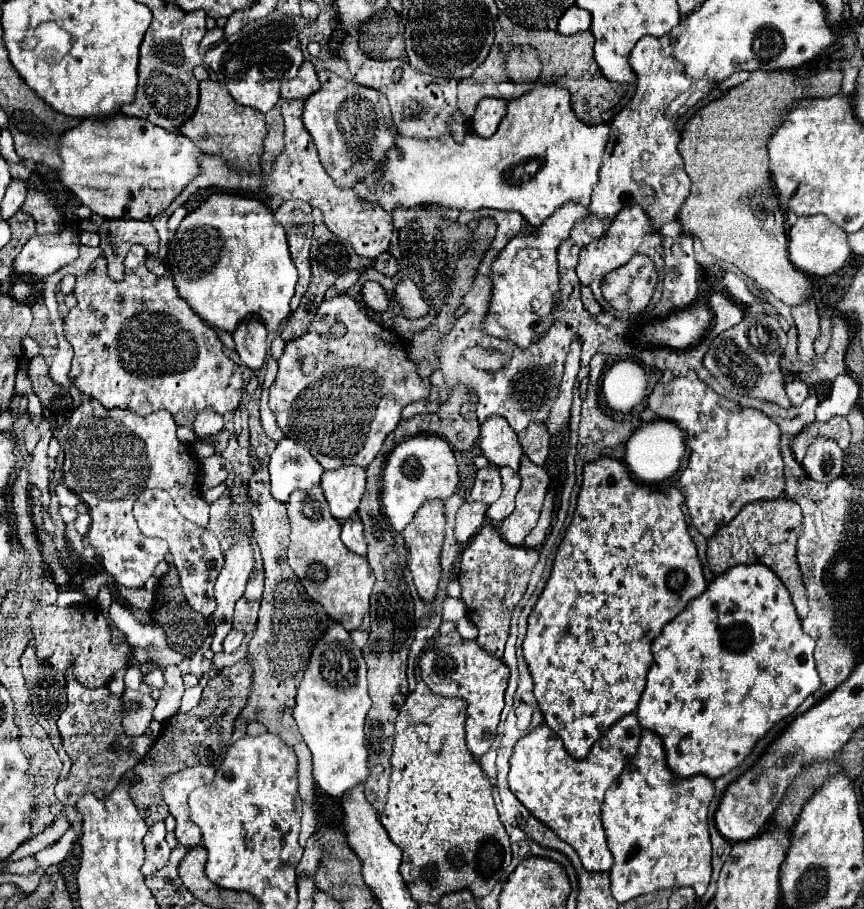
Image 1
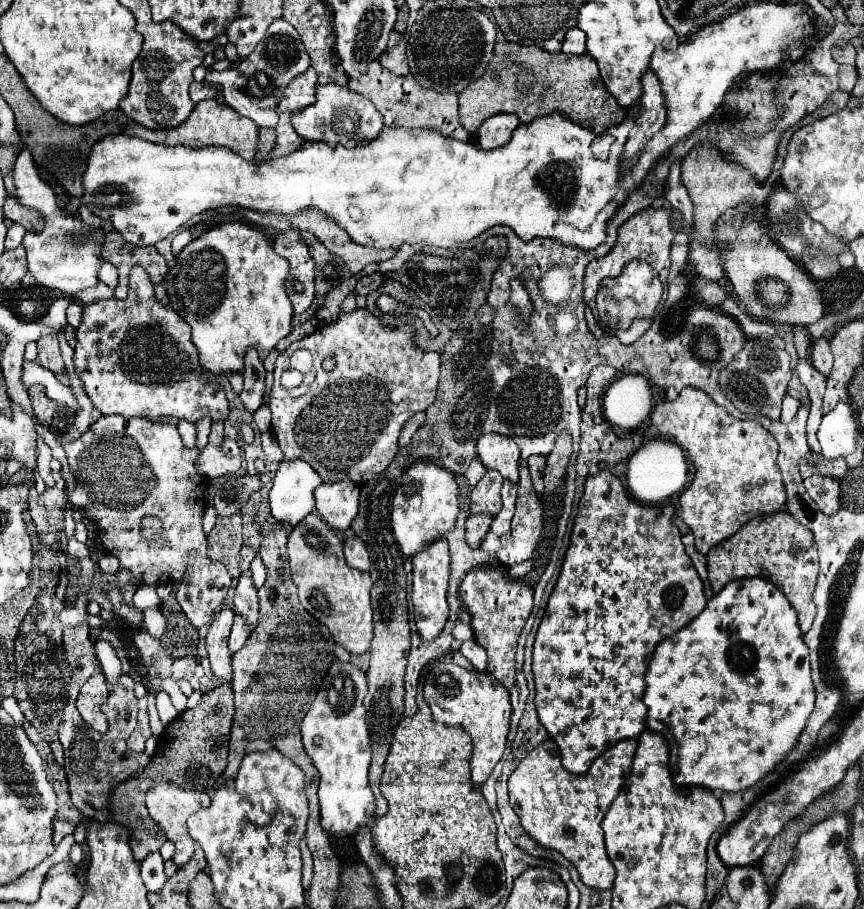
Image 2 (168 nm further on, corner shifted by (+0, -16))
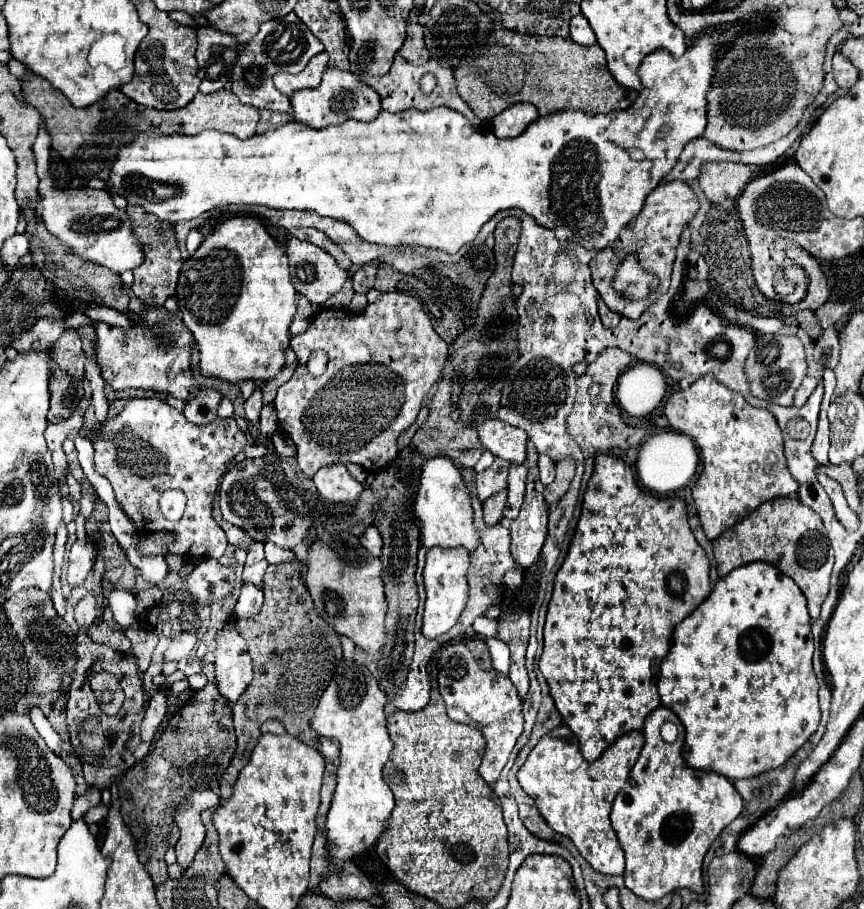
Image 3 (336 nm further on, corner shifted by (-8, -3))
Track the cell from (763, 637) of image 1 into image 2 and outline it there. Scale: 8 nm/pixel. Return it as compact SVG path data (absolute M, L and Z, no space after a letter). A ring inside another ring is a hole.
M743 578L727 584L691 624L655 648L643 702L649 708L647 728L661 732L669 742L669 770L675 784L739 792L787 758L815 704L809 648L801 636L797 612L783 592L765 578Z

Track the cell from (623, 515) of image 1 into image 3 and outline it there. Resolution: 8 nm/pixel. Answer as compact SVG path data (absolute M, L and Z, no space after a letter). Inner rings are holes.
M599 453L595 457L595 469L593 475L589 479L587 491L583 495L583 509L581 509L581 517L569 547L569 553L561 565L561 569L555 575L555 587L553 587L553 597L547 609L547 621L545 621L545 647L543 647L543 655L539 659L539 669L549 685L551 697L555 701L557 711L561 713L563 721L567 723L567 727L577 735L579 739L579 747L583 753L583 759L587 761L595 761L599 759L599 755L619 737L625 735L629 731L641 729L645 717L655 711L661 705L659 693L657 693L657 679L659 679L659 665L663 661L663 657L669 651L669 643L671 643L671 633L673 627L677 623L681 623L689 613L693 613L711 593L711 581L709 581L709 559L705 555L705 551L699 547L699 543L695 541L689 523L687 523L687 509L685 509L685 501L679 497L653 497L651 493L643 493L635 481L635 473L633 469L621 461L615 459L611 455L603 455Z

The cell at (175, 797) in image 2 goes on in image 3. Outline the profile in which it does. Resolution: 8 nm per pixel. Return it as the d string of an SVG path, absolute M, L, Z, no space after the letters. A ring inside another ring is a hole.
M191 789L187 797L175 807L173 819L181 831L181 837L175 845L177 863L185 869L191 865L197 849L205 839L205 827L201 823L201 811L219 805L219 797L211 789Z

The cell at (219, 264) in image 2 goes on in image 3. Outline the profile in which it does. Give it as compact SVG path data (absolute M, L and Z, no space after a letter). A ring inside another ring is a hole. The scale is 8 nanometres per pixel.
M231 217L223 221L199 249L183 261L177 301L183 323L195 337L199 349L199 369L203 375L213 375L231 383L245 379L267 381L285 365L283 351L289 347L289 327L297 309L297 291L289 279L285 249L267 233L261 219Z

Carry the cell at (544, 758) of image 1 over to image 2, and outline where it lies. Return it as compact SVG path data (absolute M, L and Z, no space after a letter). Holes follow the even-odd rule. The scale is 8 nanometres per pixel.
M549 738L539 744L535 752L525 756L509 776L511 806L521 818L523 828L537 844L561 852L577 868L583 884L589 888L607 890L613 886L615 868L605 852L601 820L619 794L627 770L631 770L635 750L637 740L621 740L603 752L587 774L577 776L563 768L559 746Z

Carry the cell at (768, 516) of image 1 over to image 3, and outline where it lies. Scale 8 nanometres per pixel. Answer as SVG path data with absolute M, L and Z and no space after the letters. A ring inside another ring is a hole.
M777 497L759 505L749 517L719 535L713 541L713 549L719 577L725 577L729 571L747 563L767 561L799 585L807 597L811 619L819 617L819 609L829 591L833 555L821 517L807 505L799 503L797 497Z

